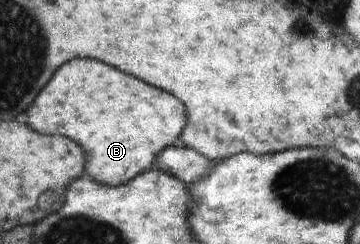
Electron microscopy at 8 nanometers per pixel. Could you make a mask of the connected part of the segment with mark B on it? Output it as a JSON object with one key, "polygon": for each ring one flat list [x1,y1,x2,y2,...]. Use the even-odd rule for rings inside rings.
{"polygon":[[75,59,71,65,63,65,63,69,55,73,55,81,51,81,47,89,42,89,37,99,35,105,27,109,27,123,33,129,39,129,39,133,65,135,73,141,79,141,79,145,91,153,91,167,87,167,86,177,108,186,127,184,154,168,156,160,165,149,180,144,180,136,187,125,185,105,177,97,147,85,141,79,121,73,115,67,91,59]]}

